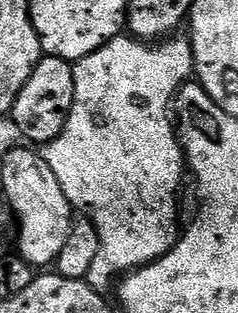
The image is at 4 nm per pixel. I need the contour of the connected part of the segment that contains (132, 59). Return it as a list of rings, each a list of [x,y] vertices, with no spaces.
[[[123,34],[110,40],[100,50],[85,56],[83,60],[74,64],[74,81],[76,82],[76,98],[72,102],[72,110],[68,114],[68,122],[64,130],[50,144],[45,145],[44,155],[48,166],[52,166],[52,174],[56,174],[56,182],[60,182],[60,190],[68,198],[71,209],[78,208],[85,219],[90,220],[100,234],[100,254],[96,262],[92,262],[92,270],[88,277],[89,283],[99,289],[106,288],[110,280],[117,281],[123,274],[129,274],[136,268],[142,268],[151,264],[153,260],[159,260],[164,254],[168,254],[178,243],[180,224],[178,228],[178,187],[182,184],[182,168],[184,172],[184,153],[180,143],[180,137],[172,123],[172,108],[175,103],[179,88],[187,83],[195,75],[194,47],[189,39],[167,38],[161,42],[143,42],[129,34]]]

